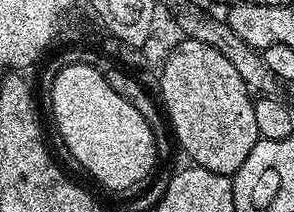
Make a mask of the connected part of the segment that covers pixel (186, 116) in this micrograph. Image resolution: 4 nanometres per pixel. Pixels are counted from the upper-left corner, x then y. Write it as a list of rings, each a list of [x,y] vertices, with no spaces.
[[[181,39],[169,50],[169,57],[159,72],[161,78],[160,104],[171,130],[172,136],[181,144],[181,149],[190,157],[192,164],[199,169],[212,173],[232,175],[243,167],[243,159],[251,155],[251,147],[259,140],[257,124],[255,123],[254,94],[239,79],[239,71],[224,55],[219,55],[215,47],[207,43]]]

